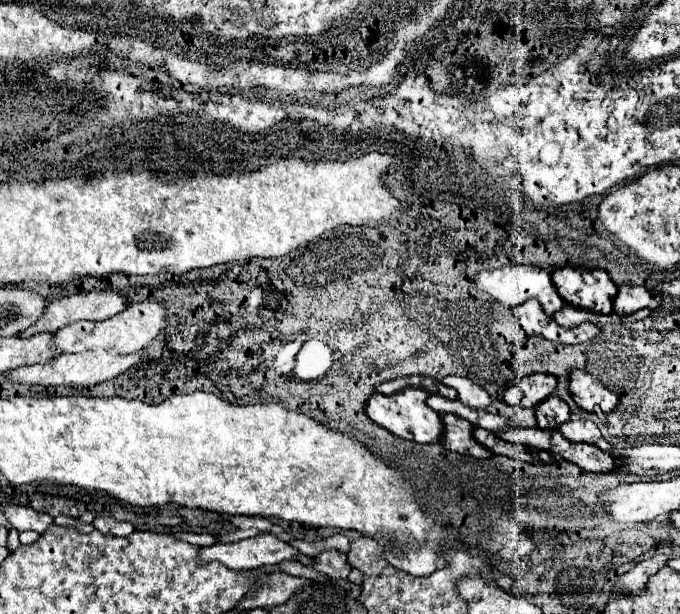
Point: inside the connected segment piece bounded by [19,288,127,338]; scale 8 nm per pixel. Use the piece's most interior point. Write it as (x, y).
(98, 304)

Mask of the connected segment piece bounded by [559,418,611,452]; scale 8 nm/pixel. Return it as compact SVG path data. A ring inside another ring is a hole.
M569 420L565 424L559 426L559 432L571 440L571 442L587 442L587 444L593 444L605 452L611 450L609 442L601 436L601 430L591 422L591 420Z

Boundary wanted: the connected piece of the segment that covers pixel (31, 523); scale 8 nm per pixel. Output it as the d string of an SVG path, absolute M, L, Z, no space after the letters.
M7 506L5 508L5 518L9 520L9 524L15 528L15 530L19 530L19 532L23 532L23 530L35 530L35 532L39 532L39 534L43 534L51 524L53 524L53 516L49 516L49 514L41 514L41 512L35 512L33 508L29 508L29 506Z

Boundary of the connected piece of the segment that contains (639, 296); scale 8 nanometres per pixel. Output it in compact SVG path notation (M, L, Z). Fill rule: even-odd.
M621 284L617 290L617 298L613 300L613 310L619 316L633 314L641 308L655 310L661 304L661 296L653 296L645 286L629 286Z

